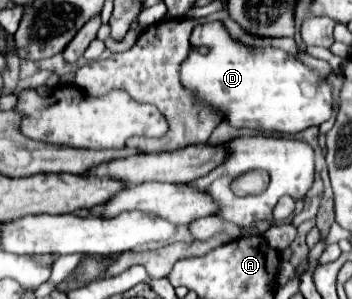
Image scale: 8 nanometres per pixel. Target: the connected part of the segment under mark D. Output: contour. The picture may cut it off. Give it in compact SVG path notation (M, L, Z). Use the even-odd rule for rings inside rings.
M221 22L211 24L197 24L195 36L191 38L191 52L181 68L181 82L197 94L197 98L205 98L211 106L225 110L229 122L235 128L251 128L251 130L269 130L269 132L283 132L283 134L297 134L311 126L319 126L333 116L333 86L327 82L327 76L319 70L313 70L285 54L277 48L263 48L263 50L249 50L229 38ZM197 48L209 48L207 54L201 54Z

